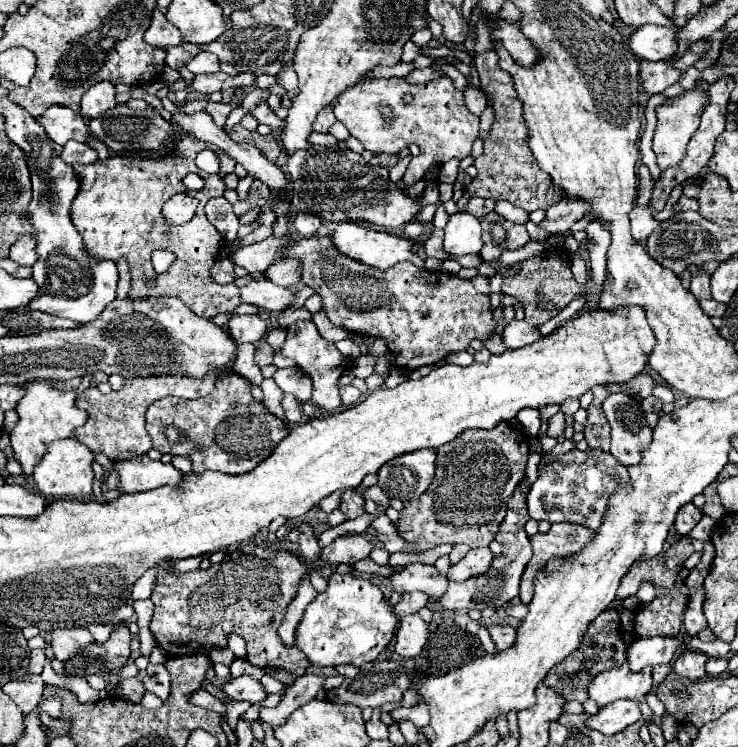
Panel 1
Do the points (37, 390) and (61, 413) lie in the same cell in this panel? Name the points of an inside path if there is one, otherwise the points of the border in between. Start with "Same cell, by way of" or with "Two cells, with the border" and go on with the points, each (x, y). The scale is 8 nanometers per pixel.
Same cell, by way of (50, 404)

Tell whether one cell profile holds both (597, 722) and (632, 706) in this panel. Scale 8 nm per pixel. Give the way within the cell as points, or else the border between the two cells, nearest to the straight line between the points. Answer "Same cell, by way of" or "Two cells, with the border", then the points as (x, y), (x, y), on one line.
Same cell, by way of (621, 707)

